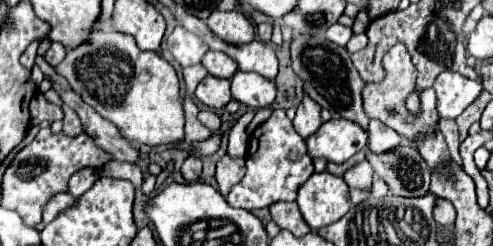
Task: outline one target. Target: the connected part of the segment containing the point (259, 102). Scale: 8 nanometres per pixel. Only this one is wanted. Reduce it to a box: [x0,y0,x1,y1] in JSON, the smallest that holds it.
[231,71,275,109]

